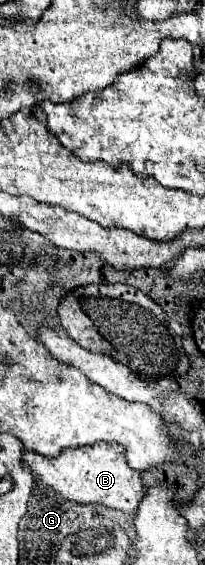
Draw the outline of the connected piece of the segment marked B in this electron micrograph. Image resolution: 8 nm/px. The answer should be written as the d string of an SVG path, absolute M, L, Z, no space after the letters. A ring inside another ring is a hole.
M96 442L94 446L80 446L62 450L62 454L54 458L40 456L36 452L22 452L24 466L36 478L36 492L44 494L46 490L54 490L62 498L76 504L104 504L114 510L134 512L142 498L142 478L140 472L130 470L124 458L124 448L108 442Z

